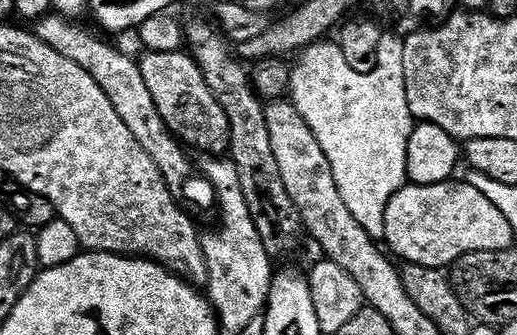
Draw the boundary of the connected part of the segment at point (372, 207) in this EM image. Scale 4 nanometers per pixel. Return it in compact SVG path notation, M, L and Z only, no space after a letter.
M385 34L378 46L378 66L374 66L370 74L358 74L358 70L350 70L339 43L328 43L312 44L303 49L298 56L300 61L291 65L290 102L298 110L298 114L306 118L306 126L314 130L318 146L322 146L322 154L326 154L330 162L334 182L338 182L342 202L350 206L350 214L354 214L362 230L366 230L368 236L380 242L384 239L387 204L408 180L408 150L414 117L410 102L406 102L404 41L395 34Z

